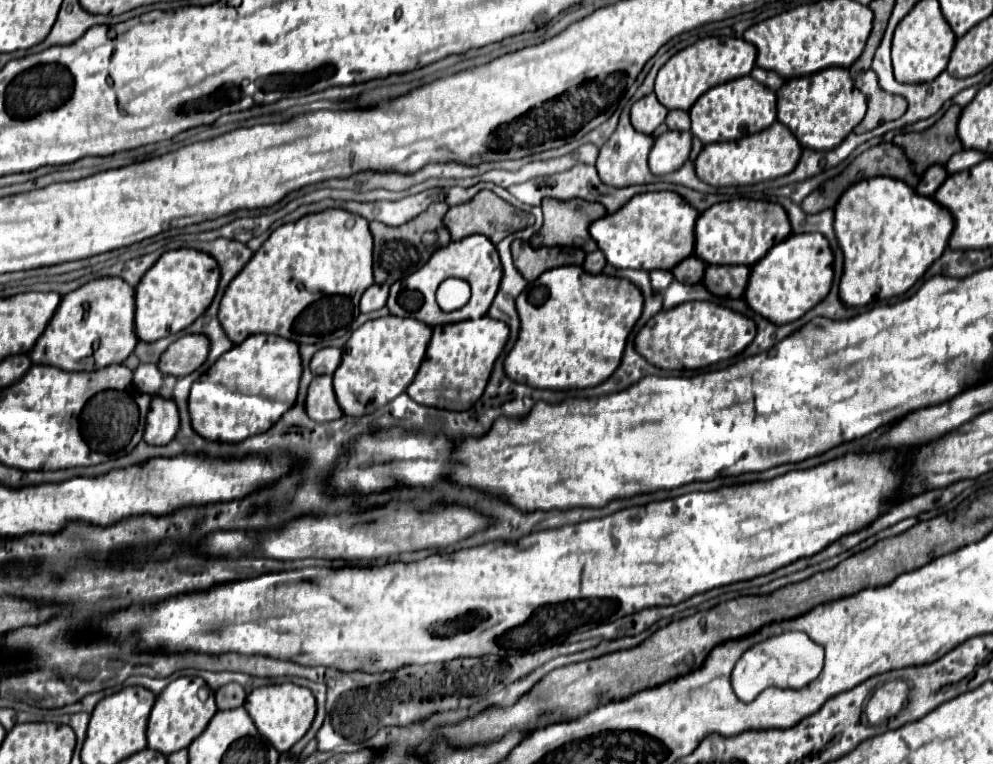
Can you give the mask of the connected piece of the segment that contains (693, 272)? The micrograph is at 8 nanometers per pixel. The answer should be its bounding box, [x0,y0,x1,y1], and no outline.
[673,256,707,284]

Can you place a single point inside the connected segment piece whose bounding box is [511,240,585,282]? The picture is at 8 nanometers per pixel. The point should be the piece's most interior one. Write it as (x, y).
(531, 262)

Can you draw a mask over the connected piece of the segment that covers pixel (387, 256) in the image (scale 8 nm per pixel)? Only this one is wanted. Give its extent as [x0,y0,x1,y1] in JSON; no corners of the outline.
[369,202,451,284]

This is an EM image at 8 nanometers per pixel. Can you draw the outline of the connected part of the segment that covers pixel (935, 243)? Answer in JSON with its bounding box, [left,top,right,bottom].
[835,176,955,306]

